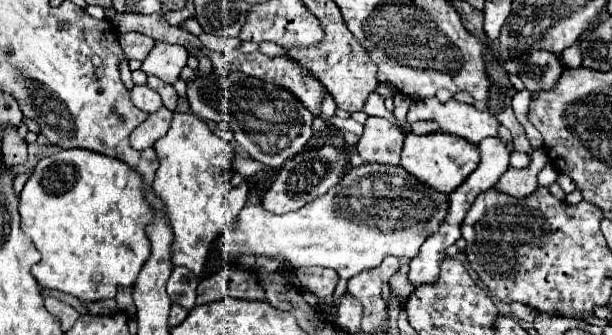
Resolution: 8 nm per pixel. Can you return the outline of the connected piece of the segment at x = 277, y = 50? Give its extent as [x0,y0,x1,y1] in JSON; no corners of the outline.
[260,43,292,61]

